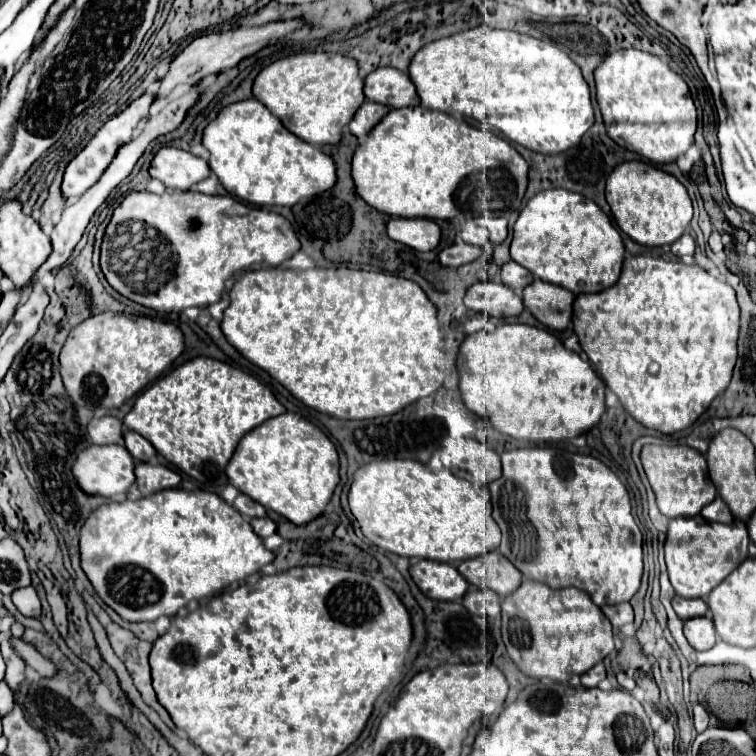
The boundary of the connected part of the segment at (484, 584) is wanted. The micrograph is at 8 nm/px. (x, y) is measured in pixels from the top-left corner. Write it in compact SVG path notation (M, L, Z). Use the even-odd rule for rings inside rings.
M497 550L463 560L457 570L471 586L493 590L499 598L509 596L521 584L521 572Z

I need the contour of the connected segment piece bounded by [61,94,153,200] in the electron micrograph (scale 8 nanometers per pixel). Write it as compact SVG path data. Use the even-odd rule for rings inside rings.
M143 94L141 98L137 98L135 102L131 102L131 106L127 106L123 112L115 114L111 120L107 120L107 122L101 126L101 130L91 138L91 142L67 164L65 174L63 174L63 184L61 184L61 194L63 194L63 198L67 198L67 200L79 198L83 192L87 192L87 190L101 178L101 174L105 172L105 168L107 168L109 162L113 160L113 154L117 152L117 148L119 148L121 144L125 144L125 142L131 140L135 126L137 126L139 120L149 112L151 102L153 102L153 96L151 96L151 94Z

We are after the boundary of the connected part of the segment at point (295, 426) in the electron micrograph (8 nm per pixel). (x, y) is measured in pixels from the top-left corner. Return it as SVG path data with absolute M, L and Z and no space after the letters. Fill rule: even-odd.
M285 412L245 434L225 474L241 494L301 526L315 520L331 500L339 484L339 460L333 442L315 424Z

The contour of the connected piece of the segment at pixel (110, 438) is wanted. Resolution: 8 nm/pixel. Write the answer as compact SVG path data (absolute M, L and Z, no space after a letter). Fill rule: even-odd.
M115 416L93 418L87 428L93 444L121 444L123 424Z

